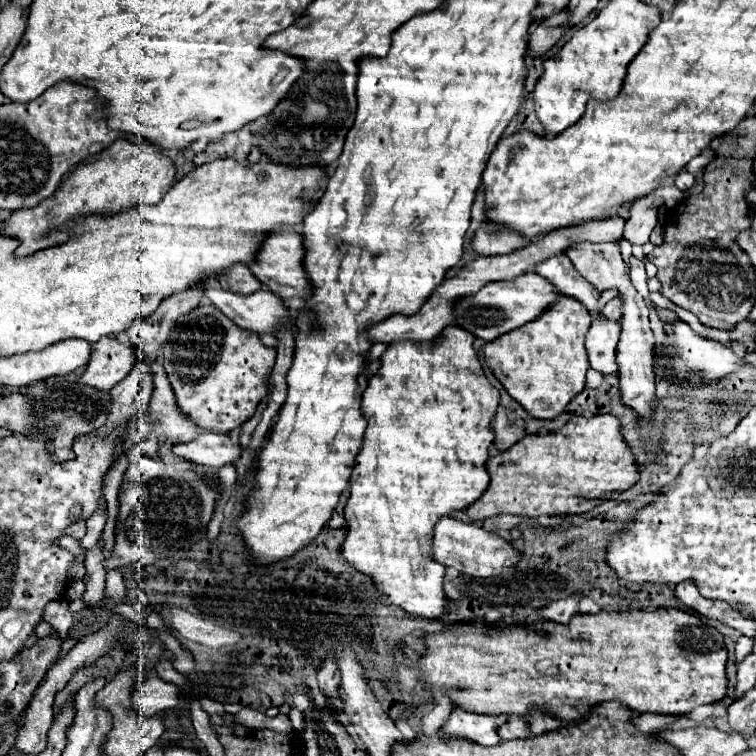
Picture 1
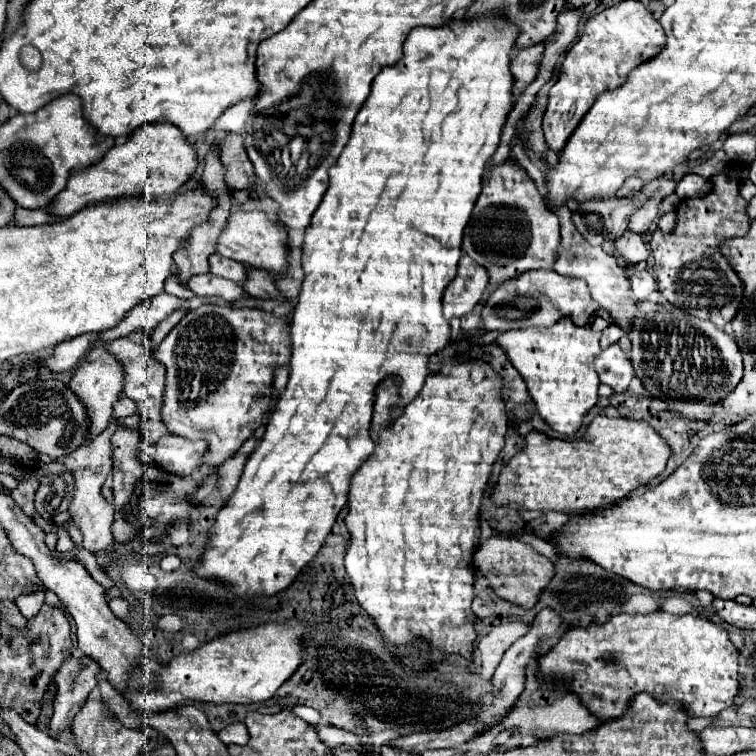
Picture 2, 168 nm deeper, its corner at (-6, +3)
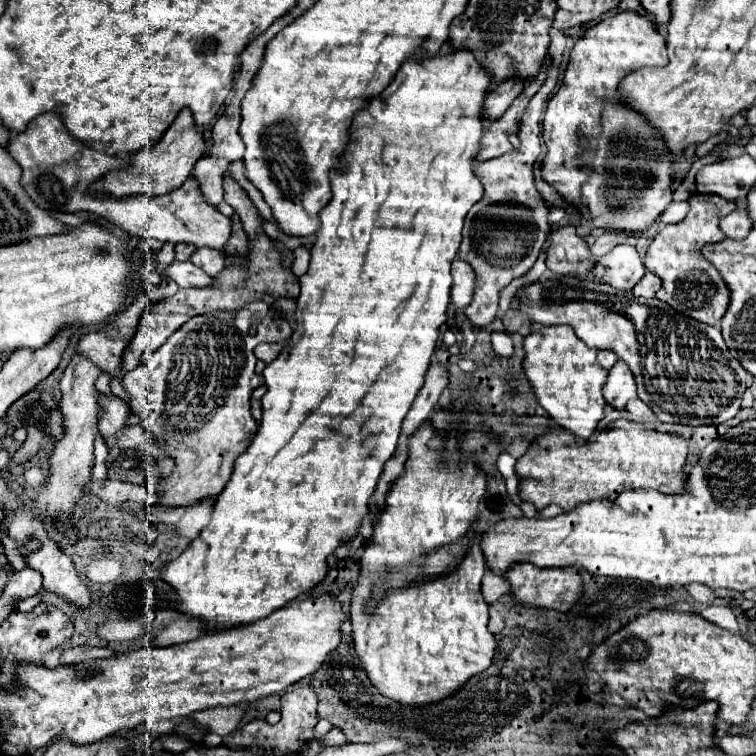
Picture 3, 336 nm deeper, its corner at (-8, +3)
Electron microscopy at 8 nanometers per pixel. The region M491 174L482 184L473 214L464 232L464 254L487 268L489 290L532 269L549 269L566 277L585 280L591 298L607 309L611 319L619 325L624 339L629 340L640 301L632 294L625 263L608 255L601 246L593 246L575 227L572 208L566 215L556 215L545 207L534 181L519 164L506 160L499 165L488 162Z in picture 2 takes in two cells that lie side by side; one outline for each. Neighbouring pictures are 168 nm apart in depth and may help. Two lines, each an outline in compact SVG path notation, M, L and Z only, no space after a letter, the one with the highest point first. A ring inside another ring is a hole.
M506 160L499 165L488 162L491 174L482 184L481 193L475 203L473 214L464 232L462 248L464 254L475 263L487 268L489 272L489 290L507 280L532 269L554 270L559 246L561 244L560 224L557 215L545 207L534 181L519 164L510 164Z
M572 208L566 215L557 215L560 224L561 244L559 246L557 262L554 270L566 277L585 280L590 290L591 298L601 308L607 309L611 319L619 325L624 339L629 340L630 333L634 329L634 319L639 311L640 301L632 294L630 278L625 274L625 263L618 261L613 255L608 255L601 246L593 246L575 227L572 221Z

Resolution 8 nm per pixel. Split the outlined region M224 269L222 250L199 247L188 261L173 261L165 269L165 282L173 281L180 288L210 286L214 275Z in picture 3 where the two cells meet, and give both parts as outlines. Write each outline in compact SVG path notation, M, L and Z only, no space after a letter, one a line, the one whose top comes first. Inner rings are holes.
M199 247L193 252L189 260L196 265L202 272L207 273L213 278L224 269L224 255L222 250L209 247Z
M173 261L164 274L165 282L173 281L180 288L202 288L210 286L212 282L211 276L202 272L191 261Z

